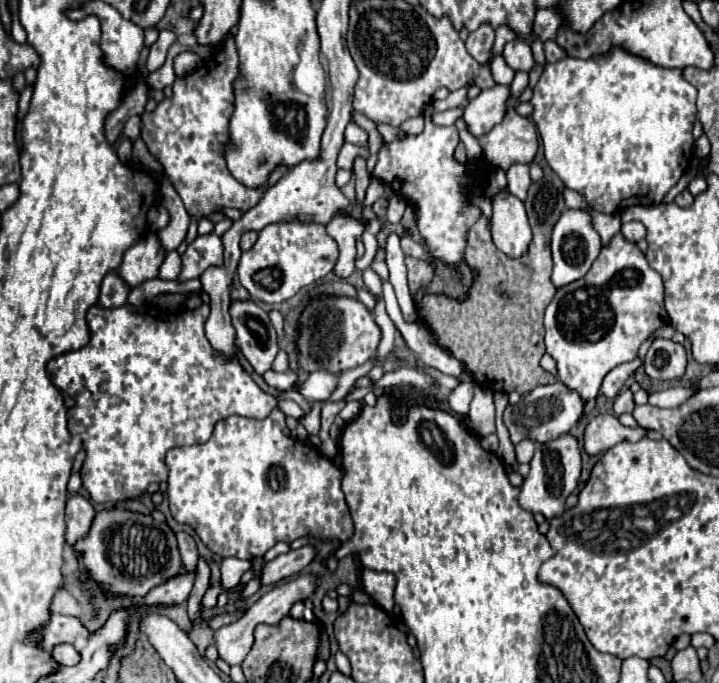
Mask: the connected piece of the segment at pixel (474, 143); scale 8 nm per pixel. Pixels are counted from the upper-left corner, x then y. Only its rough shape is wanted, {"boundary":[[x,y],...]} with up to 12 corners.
{"boundary":[[462,118],[456,121],[460,140],[464,143],[467,159],[478,159],[482,149],[469,133]]}

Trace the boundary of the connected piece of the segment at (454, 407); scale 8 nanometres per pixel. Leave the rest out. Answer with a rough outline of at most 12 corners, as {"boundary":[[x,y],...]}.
{"boundary":[[462,381],[450,395],[452,413],[468,415],[474,383]]}

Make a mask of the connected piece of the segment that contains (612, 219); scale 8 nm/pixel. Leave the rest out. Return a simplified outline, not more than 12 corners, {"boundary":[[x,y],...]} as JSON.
{"boundary":[[598,211],[594,217],[594,227],[608,243],[612,235],[618,233],[622,221],[618,215],[604,215]]}

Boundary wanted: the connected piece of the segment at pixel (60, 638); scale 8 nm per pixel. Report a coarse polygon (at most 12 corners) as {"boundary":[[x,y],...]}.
{"boundary":[[52,615],[42,649],[82,643],[90,631],[78,617]]}

